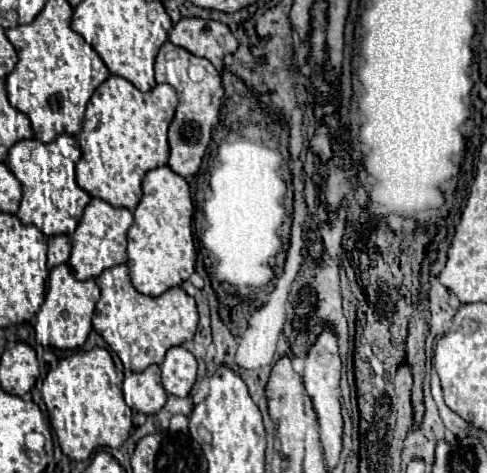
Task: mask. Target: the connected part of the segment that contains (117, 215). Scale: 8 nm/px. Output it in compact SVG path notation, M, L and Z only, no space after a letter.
M93 197L89 205L85 207L85 213L73 233L73 247L71 247L71 257L69 265L75 271L75 277L85 281L85 279L95 279L99 277L105 269L121 265L127 261L127 231L133 223L133 215L125 207L113 207L107 201Z

